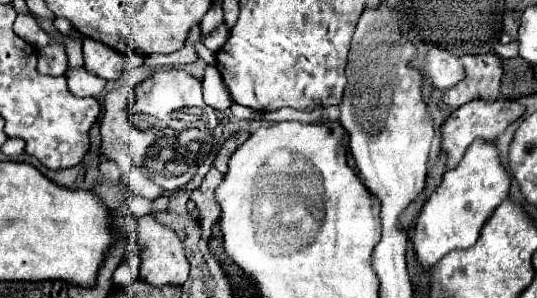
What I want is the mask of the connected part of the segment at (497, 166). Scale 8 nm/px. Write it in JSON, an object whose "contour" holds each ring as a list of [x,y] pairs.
{"contour":[[[475,140],[463,160],[445,172],[441,184],[427,198],[413,236],[417,260],[423,268],[431,268],[451,250],[463,250],[475,244],[481,228],[491,218],[495,208],[509,196],[511,176],[501,164],[499,148],[493,140]]]}

